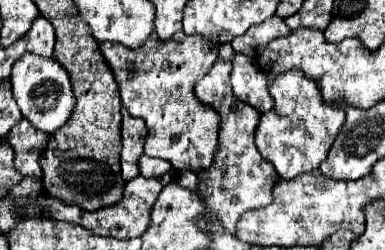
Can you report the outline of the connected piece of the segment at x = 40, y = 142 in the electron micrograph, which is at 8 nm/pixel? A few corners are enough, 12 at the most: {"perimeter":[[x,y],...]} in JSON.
{"perimeter":[[29,120],[17,124],[17,170],[43,178],[39,158],[49,136]]}

